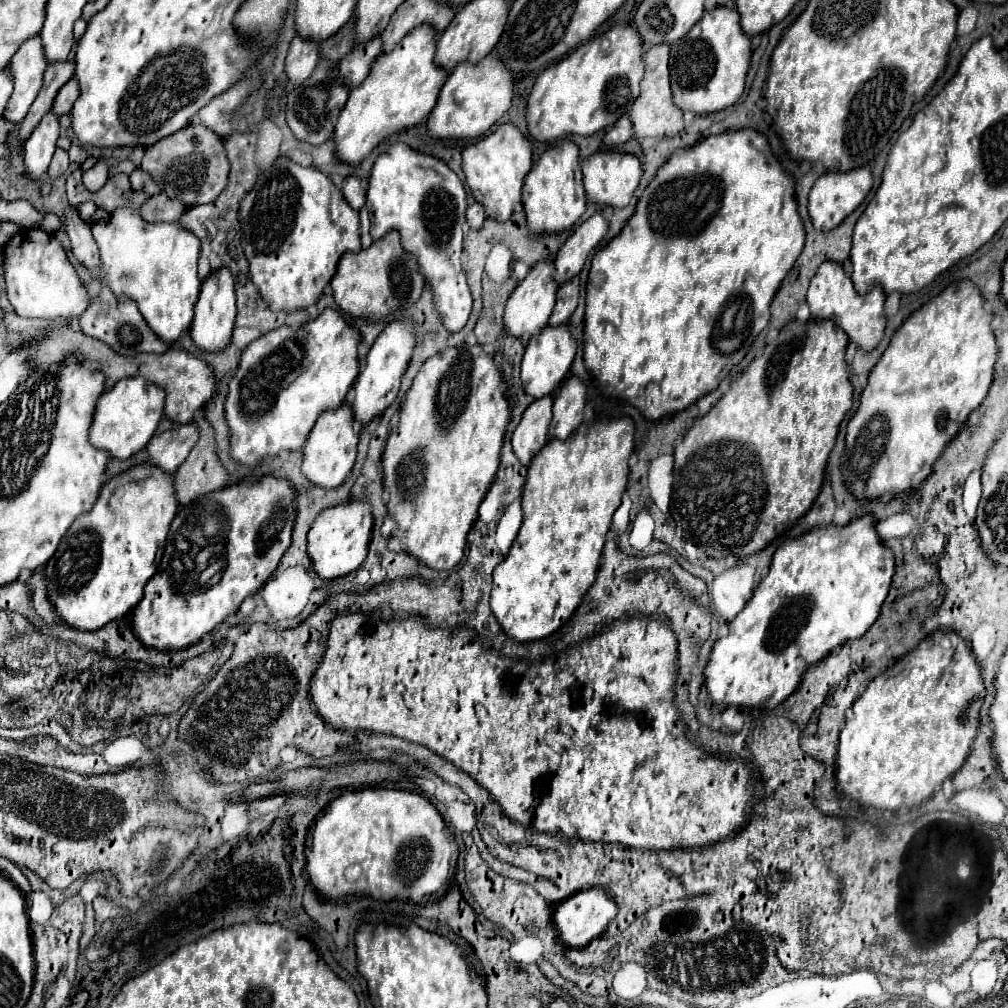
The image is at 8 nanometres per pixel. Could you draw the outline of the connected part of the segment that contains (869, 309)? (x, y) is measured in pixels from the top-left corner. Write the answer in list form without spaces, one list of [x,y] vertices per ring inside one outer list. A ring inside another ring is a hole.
[[[824,262],[818,268],[818,274],[812,278],[808,288],[808,306],[816,320],[832,320],[844,332],[848,334],[848,340],[856,344],[860,350],[870,352],[878,346],[878,342],[884,338],[886,328],[886,316],[884,316],[884,300],[886,294],[880,286],[874,286],[870,294],[860,296],[854,286],[850,274],[844,270],[844,266],[838,266],[838,262]]]

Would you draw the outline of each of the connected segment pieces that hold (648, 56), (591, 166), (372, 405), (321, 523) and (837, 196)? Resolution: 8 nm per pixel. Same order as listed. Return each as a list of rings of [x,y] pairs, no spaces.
[[[652,46],[644,54],[644,78],[640,84],[640,96],[632,104],[630,120],[634,130],[634,140],[642,142],[644,138],[674,138],[682,130],[682,110],[672,102],[670,92],[670,74],[668,74],[668,46]]]
[[[596,152],[582,164],[584,174],[584,188],[586,198],[594,204],[602,206],[614,206],[624,208],[630,204],[630,198],[634,190],[638,188],[640,176],[642,176],[642,164],[632,154],[620,154],[620,152]]]
[[[394,320],[384,328],[384,332],[374,342],[372,350],[366,358],[366,368],[358,374],[354,382],[354,400],[352,400],[352,412],[354,418],[360,424],[368,424],[376,416],[380,416],[398,396],[400,390],[400,378],[408,366],[408,360],[414,350],[414,324],[412,322],[400,322]]]
[[[352,500],[348,504],[326,508],[308,532],[308,556],[318,578],[334,580],[360,568],[368,554],[368,542],[372,532],[372,512],[368,502]]]
[[[850,170],[850,174],[822,174],[810,190],[808,198],[808,214],[816,230],[828,232],[834,230],[848,214],[852,214],[868,196],[872,188],[870,170]]]

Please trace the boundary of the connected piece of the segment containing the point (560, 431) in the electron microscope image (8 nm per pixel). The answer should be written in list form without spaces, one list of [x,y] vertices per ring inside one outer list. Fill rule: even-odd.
[[[568,378],[554,400],[548,436],[566,440],[580,426],[584,404],[586,404],[586,386],[578,378]]]

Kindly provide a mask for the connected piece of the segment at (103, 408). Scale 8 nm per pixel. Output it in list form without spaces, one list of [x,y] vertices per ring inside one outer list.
[[[124,378],[110,392],[104,392],[94,408],[94,418],[90,426],[90,444],[94,448],[110,452],[116,460],[128,460],[140,452],[152,438],[160,418],[162,418],[162,388],[146,382],[144,378]]]

